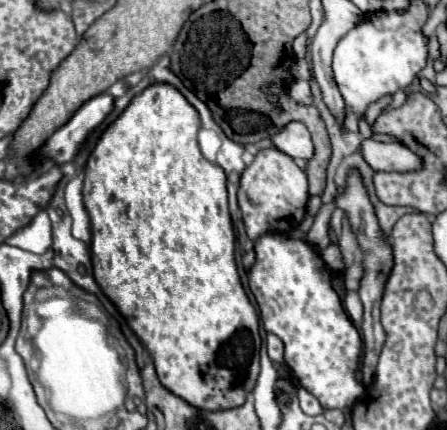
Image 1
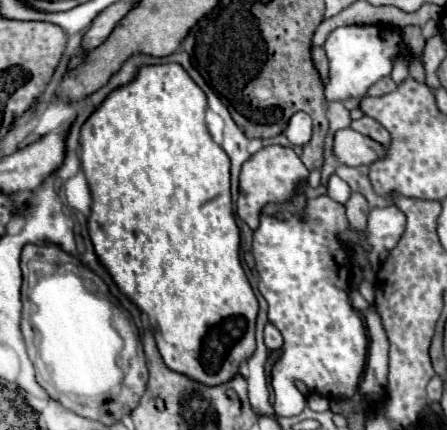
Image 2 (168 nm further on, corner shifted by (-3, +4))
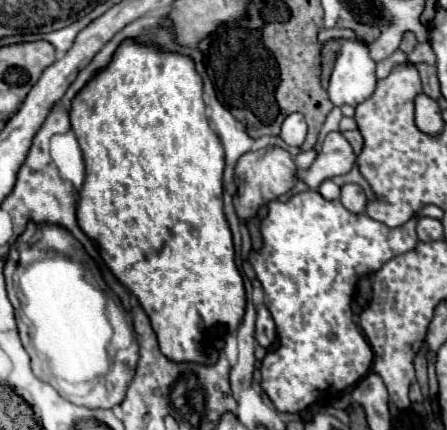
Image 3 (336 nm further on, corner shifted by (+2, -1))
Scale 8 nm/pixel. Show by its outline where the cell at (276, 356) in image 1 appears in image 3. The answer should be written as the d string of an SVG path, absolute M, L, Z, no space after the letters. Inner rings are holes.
M259 303L257 305L257 327L255 327L255 339L261 347L269 347L275 341L275 323L269 313L269 309Z

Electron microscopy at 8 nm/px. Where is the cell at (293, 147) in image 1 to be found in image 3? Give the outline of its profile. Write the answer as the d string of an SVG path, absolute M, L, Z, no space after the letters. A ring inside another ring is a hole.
M291 113L285 117L283 125L281 125L281 133L279 137L287 143L287 145L301 145L305 141L307 135L307 123L303 119L301 113Z

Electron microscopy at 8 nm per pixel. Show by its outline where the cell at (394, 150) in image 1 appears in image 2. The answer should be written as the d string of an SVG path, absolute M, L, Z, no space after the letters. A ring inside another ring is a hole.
M352 128L338 130L334 138L334 154L342 164L348 166L362 166L372 164L380 158L384 158L388 152L388 146L372 140L370 136L364 136Z

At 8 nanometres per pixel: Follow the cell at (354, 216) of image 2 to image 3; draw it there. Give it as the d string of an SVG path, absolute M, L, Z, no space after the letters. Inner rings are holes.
M347 183L341 187L341 197L339 201L349 209L349 211L355 211L355 213L363 213L365 207L367 207L367 197L363 193L363 189L355 183Z

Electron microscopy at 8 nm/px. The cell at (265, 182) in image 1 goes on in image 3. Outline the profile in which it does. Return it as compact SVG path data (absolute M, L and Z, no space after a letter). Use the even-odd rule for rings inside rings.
M265 147L265 149L249 151L249 153L241 155L241 159L235 167L237 193L233 197L233 205L235 205L239 219L243 219L243 221L251 219L261 205L267 205L269 201L285 195L297 183L295 171L297 171L297 165L291 159L291 153L281 147Z

